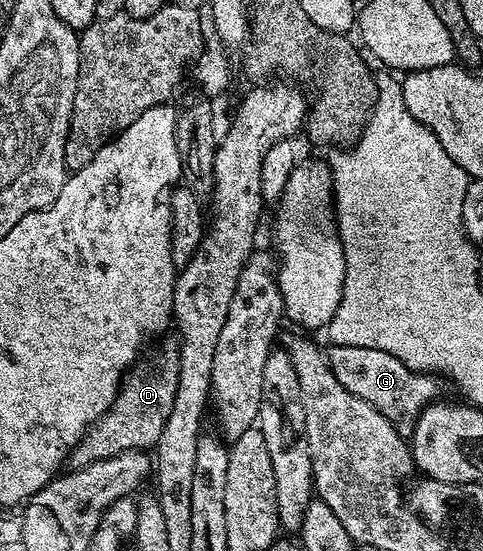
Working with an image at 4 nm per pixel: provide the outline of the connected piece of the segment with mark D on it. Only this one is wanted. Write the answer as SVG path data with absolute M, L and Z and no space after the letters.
M177 343L153 348L130 365L112 406L82 435L81 442L68 457L71 469L84 468L92 462L112 458L133 448L150 450L157 445L164 424L168 422L168 414L172 414L172 402L176 398L176 382L180 374L180 358Z

